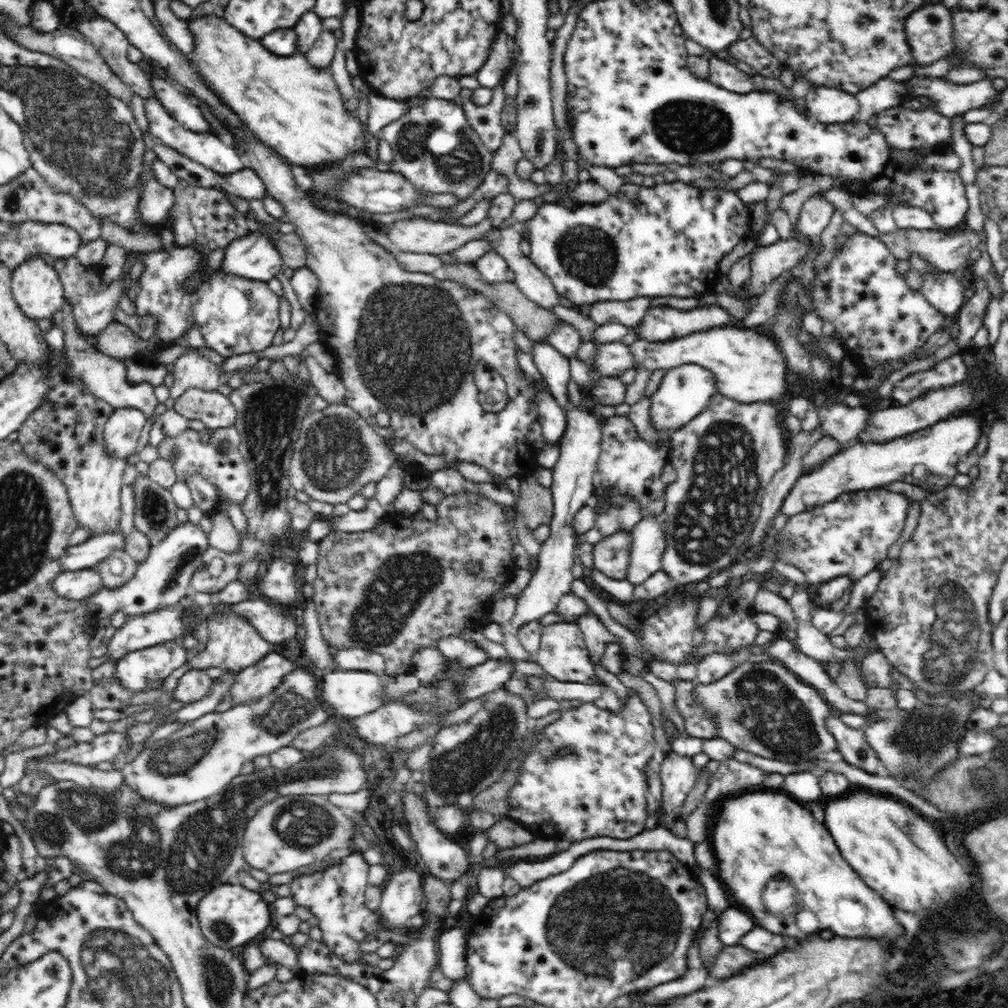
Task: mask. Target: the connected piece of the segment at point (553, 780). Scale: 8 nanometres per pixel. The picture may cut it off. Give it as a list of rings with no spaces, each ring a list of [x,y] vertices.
[[[632,689],[628,690],[629,692],[632,692],[632,696],[629,696],[629,699],[625,702],[623,707],[618,712],[611,712],[608,711],[608,709],[600,709],[600,707],[596,706],[595,703],[583,702],[582,705],[578,708],[572,708],[568,709],[565,712],[562,712],[561,717],[559,719],[557,719],[553,723],[546,726],[543,730],[541,730],[540,735],[538,737],[538,742],[536,742],[536,745],[531,748],[530,752],[525,754],[523,762],[518,770],[517,782],[514,784],[514,786],[512,786],[512,788],[508,792],[508,799],[506,800],[506,804],[508,805],[508,818],[510,818],[512,821],[515,821],[516,823],[524,824],[524,827],[528,828],[528,831],[530,831],[530,833],[534,836],[552,839],[565,838],[571,843],[575,843],[586,839],[592,839],[595,837],[610,837],[616,840],[628,840],[636,836],[636,834],[640,834],[642,831],[646,830],[646,820],[648,818],[648,812],[646,794],[644,794],[644,792],[646,792],[646,772],[644,770],[646,770],[648,762],[650,762],[650,759],[652,758],[652,756],[654,756],[654,750],[656,750],[656,741],[654,741],[654,726],[652,725],[652,716],[650,715],[646,704],[642,703],[640,698],[638,698],[638,696],[634,694],[634,691],[632,691]]]

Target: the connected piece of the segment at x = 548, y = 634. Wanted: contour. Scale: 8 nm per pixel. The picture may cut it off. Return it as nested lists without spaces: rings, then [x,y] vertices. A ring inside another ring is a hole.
[[[556,622],[542,627],[541,643],[536,653],[537,663],[548,675],[562,682],[596,684],[600,682],[594,674],[594,665],[587,656],[585,638],[577,623]]]

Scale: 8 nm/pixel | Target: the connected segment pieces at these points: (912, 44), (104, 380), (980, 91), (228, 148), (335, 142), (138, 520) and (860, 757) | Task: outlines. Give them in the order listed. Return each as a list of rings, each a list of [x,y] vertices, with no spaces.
[[[936,3],[912,11],[904,20],[904,32],[916,65],[943,59],[954,48],[951,8]]]
[[[65,300],[60,310],[63,312],[60,328],[64,331],[65,353],[72,373],[80,378],[89,391],[97,398],[108,402],[115,410],[120,408],[138,408],[146,415],[146,420],[152,416],[159,402],[154,394],[154,387],[146,382],[130,382],[127,378],[127,367],[121,360],[105,356],[90,346],[88,338],[76,331],[77,324],[71,313],[71,304]]]
[[[985,75],[979,81],[956,84],[942,77],[912,77],[906,83],[908,98],[913,101],[917,96],[928,96],[936,101],[934,111],[954,117],[963,115],[971,108],[994,105],[998,91],[992,78]]]
[[[143,98],[146,117],[149,123],[149,131],[158,137],[162,143],[176,149],[187,156],[190,160],[217,172],[218,174],[230,175],[238,170],[244,169],[244,164],[240,161],[240,156],[236,152],[236,146],[222,140],[222,138],[211,133],[194,133],[181,127],[179,123],[165,111],[162,103],[154,98]]]
[[[212,14],[202,18],[190,17],[187,22],[194,36],[194,50],[186,57],[196,65],[216,95],[238,114],[241,122],[288,163],[304,168],[318,168],[340,164],[354,152],[364,153],[367,131],[359,124],[360,118],[356,117],[354,111],[346,109],[329,66],[314,67],[302,53],[278,56],[266,50],[260,40],[246,36],[230,26],[224,17]]]
[[[137,476],[132,484],[134,490],[134,526],[147,538],[162,540],[179,524],[176,503],[171,491],[146,476]]]
[[[836,711],[825,720],[825,727],[836,739],[837,750],[841,752],[846,762],[870,774],[882,774],[876,770],[878,755],[866,741],[862,729],[855,729],[844,724]]]

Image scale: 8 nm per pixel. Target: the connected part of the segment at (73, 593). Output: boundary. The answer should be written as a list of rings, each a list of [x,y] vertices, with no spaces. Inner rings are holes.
[[[89,568],[77,571],[60,572],[52,582],[52,589],[61,598],[84,601],[104,587],[98,569]]]

